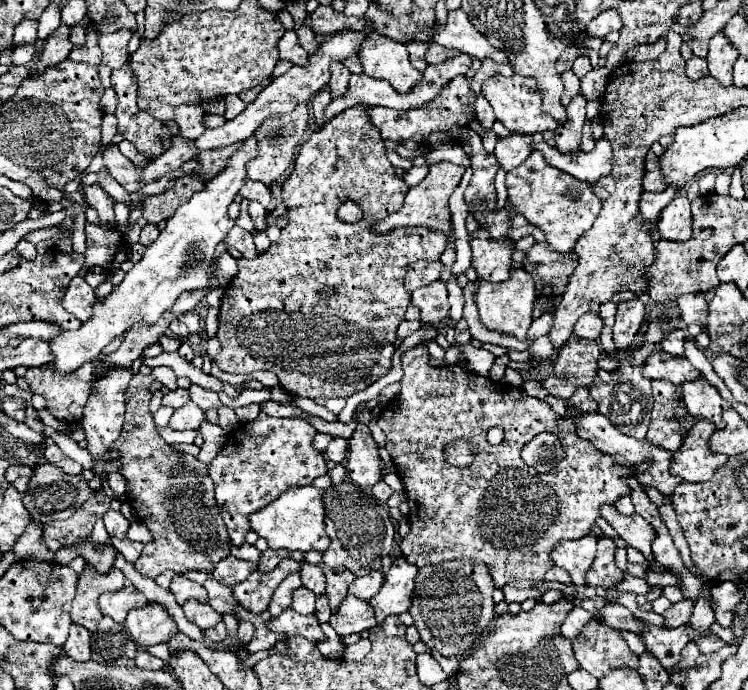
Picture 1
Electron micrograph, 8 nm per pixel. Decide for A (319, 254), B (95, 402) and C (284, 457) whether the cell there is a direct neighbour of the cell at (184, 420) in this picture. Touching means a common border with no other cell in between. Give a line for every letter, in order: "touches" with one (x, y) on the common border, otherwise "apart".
A: apart
B: apart
C: apart

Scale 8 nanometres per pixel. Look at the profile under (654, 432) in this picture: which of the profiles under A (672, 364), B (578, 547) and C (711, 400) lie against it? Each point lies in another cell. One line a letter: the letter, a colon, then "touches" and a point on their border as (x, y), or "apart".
A: touches (667, 381)
B: apart
C: touches (682, 400)

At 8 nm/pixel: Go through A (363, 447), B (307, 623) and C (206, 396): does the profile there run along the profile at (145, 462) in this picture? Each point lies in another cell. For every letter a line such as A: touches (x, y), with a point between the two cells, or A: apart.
A: apart
B: apart
C: apart

